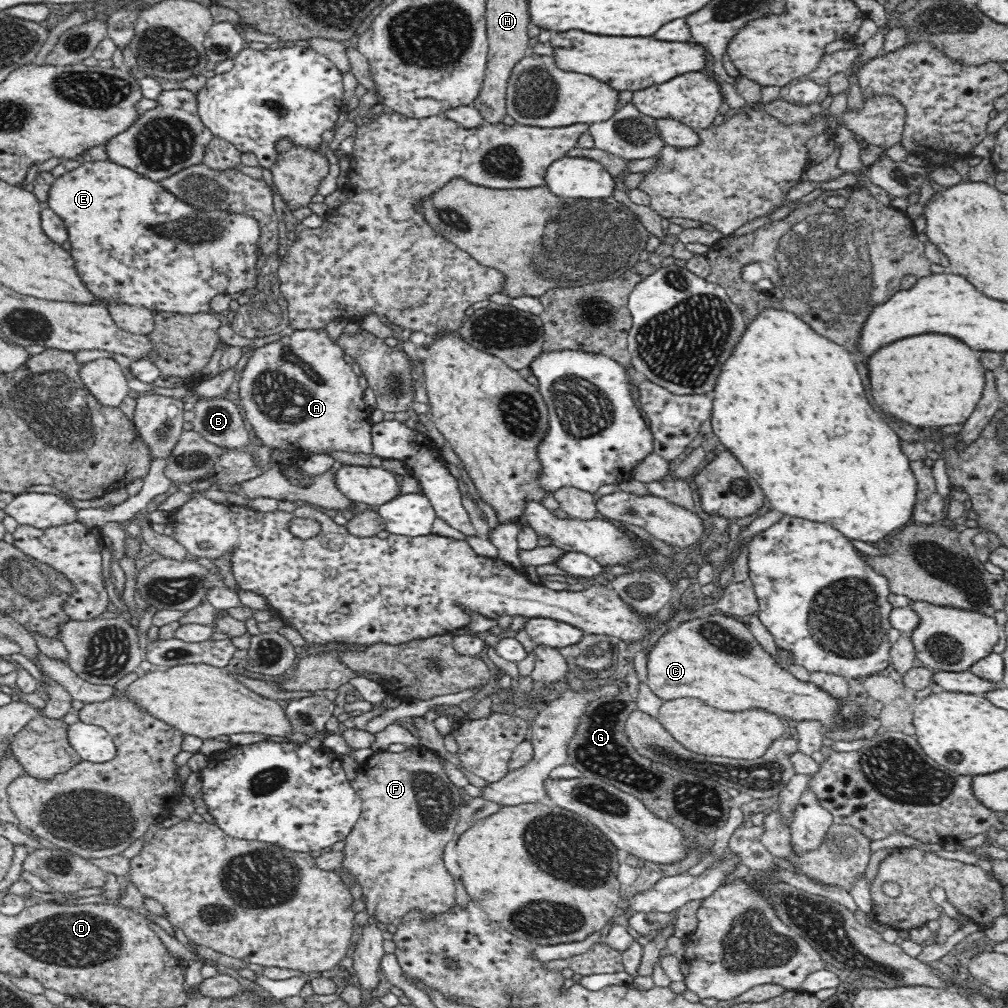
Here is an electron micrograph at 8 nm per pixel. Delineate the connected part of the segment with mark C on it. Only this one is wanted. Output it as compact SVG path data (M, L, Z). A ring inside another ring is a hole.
M714 612L712 614L707 614L705 616L696 617L695 619L690 619L689 621L685 621L680 623L677 628L669 630L664 636L658 640L658 643L650 650L649 654L647 654L648 662L647 662L647 684L648 687L651 688L652 693L657 696L659 699L664 701L672 701L676 698L694 698L698 701L704 702L706 705L711 706L714 709L722 710L723 712L748 712L748 710L766 710L769 714L774 714L778 717L786 717L786 719L798 722L820 722L825 728L827 728L827 732L832 731L846 731L848 729L852 729L852 722L857 723L857 727L859 728L861 725L864 725L862 716L865 713L857 713L850 717L850 713L847 713L848 708L848 700L840 701L840 699L836 699L836 697L830 695L830 693L826 691L822 691L822 688L816 686L816 684L809 682L804 682L802 680L798 680L788 669L782 667L780 663L774 658L774 656L766 651L758 641L752 632L750 631L748 623L744 623L742 621L738 621L734 619L734 616L726 615L721 612Z

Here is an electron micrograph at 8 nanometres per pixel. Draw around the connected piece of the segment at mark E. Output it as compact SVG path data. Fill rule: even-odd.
M110 160L87 162L56 177L46 201L48 209L68 226L72 256L82 282L94 296L112 304L139 305L153 312L196 314L209 312L216 294L247 292L256 285L260 228L251 216L197 210L157 182Z

